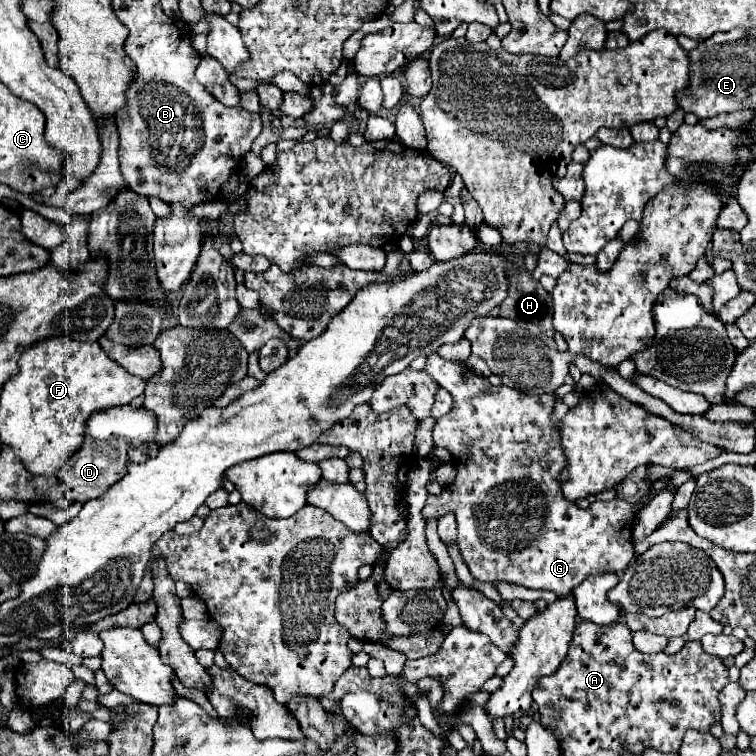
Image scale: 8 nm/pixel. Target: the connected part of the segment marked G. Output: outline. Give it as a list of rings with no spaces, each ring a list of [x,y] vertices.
[[[438,354],[428,356],[424,370],[454,398],[454,408],[436,420],[434,444],[452,452],[458,474],[450,486],[442,488],[440,496],[428,496],[422,516],[424,520],[438,520],[448,512],[456,514],[458,548],[476,580],[504,580],[566,596],[590,574],[620,574],[628,568],[634,558],[632,518],[638,514],[636,506],[630,506],[630,502],[622,498],[614,498],[610,502],[592,502],[582,510],[560,492],[558,474],[566,466],[566,458],[564,450],[560,450],[558,426],[550,422],[554,396],[528,396],[508,386],[492,386],[488,378],[478,376],[472,368],[448,362]]]

